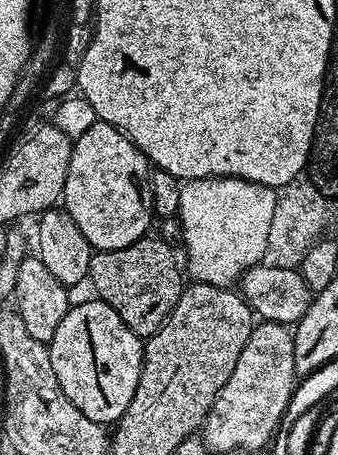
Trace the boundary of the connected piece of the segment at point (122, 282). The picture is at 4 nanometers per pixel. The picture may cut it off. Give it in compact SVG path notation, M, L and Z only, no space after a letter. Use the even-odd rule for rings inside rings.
M147 236L128 244L128 248L116 248L115 250L99 250L91 253L90 272L88 275L89 285L94 285L94 290L101 301L110 305L110 309L128 324L128 328L139 338L147 340L157 332L166 322L170 313L176 308L177 301L180 300L184 289L184 270L180 265L180 258L174 255L174 250L162 238Z

